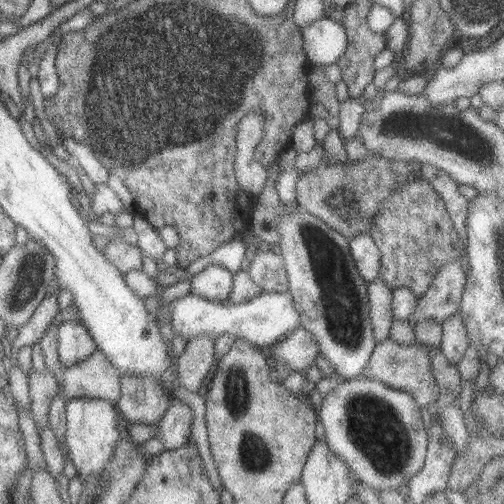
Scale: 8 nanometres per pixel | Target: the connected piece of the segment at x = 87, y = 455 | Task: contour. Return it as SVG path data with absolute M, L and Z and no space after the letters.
M72 398L65 402L64 416L66 419L64 444L76 476L83 480L92 475L99 475L123 435L116 407L111 402L97 398Z

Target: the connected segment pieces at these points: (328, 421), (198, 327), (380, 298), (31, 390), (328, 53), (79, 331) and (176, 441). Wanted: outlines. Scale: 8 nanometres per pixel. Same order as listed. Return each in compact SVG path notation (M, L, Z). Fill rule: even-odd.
M357 376L323 395L315 411L327 449L343 462L353 479L371 489L397 489L422 468L427 430L419 417L420 408L406 392Z
M286 290L261 292L249 300L227 305L187 294L169 302L167 315L173 336L181 336L186 342L187 339L197 335L209 335L215 340L215 337L227 333L260 349L268 348L271 344L283 340L293 328L299 326L297 309L293 307L291 295Z
M378 278L367 283L366 292L368 300L368 319L375 342L388 338L391 320L391 291Z
M34 371L28 373L28 396L30 406L28 414L37 429L43 429L46 426L47 412L53 395L57 394L57 384L55 378L47 372Z
M327 16L313 20L299 32L302 37L302 51L308 65L336 63L347 46L344 29Z
M67 321L57 324L56 329L57 356L62 368L78 363L95 352L96 346L81 323Z
M177 399L170 402L169 407L161 419L156 423L154 438L159 440L165 451L173 451L186 443L190 435L190 425L193 418L193 410L187 404L181 404Z

